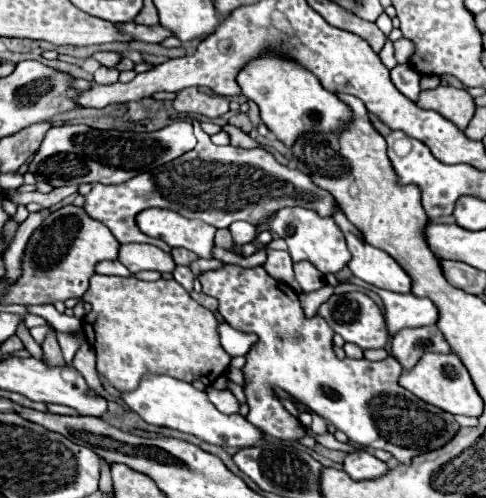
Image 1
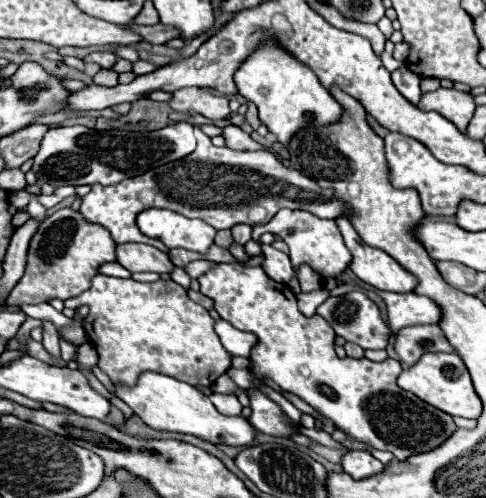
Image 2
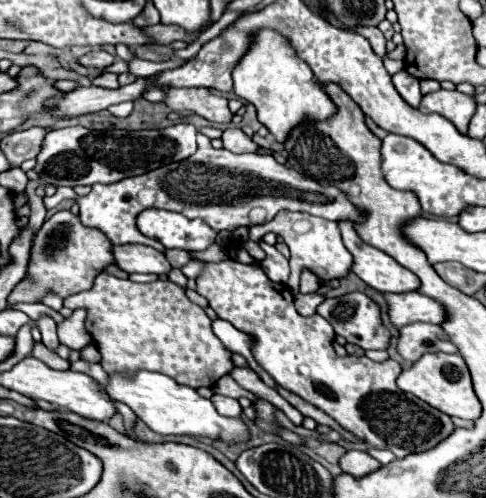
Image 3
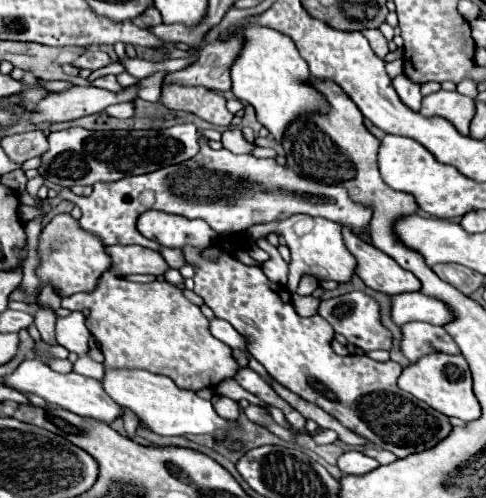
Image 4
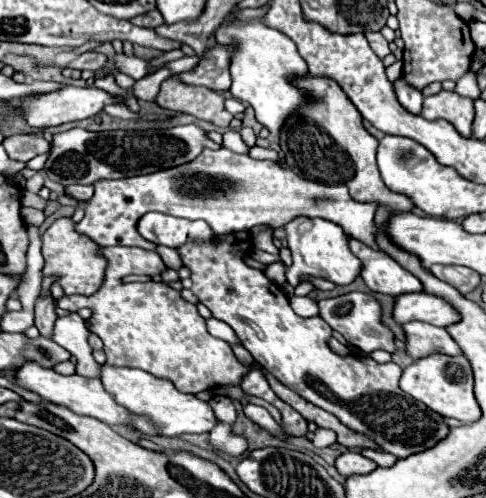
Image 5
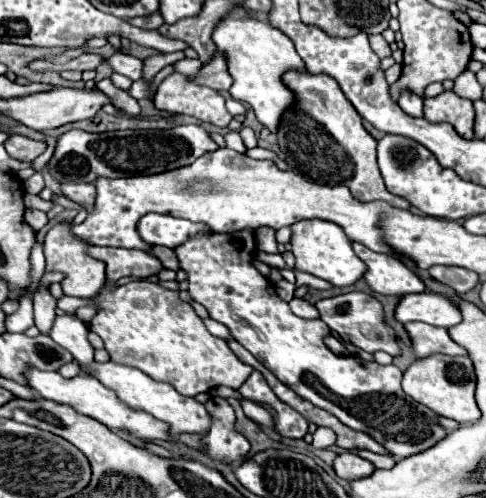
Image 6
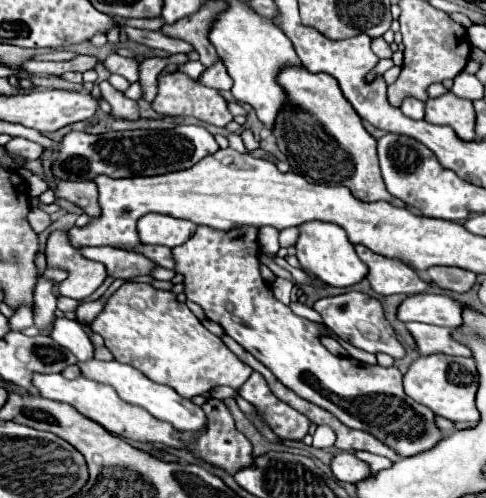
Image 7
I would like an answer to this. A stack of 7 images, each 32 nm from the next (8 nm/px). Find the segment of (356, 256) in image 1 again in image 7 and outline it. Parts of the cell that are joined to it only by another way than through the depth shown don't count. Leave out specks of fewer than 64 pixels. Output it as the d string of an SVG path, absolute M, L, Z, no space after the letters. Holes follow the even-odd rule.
M356 244L358 258L368 266L366 280L370 282L372 290L390 296L390 294L418 294L426 292L428 282L424 282L416 270L396 258L386 258L368 248Z

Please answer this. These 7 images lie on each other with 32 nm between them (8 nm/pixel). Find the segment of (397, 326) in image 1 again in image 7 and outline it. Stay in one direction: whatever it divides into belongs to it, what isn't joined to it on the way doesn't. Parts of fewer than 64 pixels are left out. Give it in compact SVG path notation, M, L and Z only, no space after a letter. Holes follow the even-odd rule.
M412 294L398 306L398 320L456 328L462 324L460 302L442 294Z

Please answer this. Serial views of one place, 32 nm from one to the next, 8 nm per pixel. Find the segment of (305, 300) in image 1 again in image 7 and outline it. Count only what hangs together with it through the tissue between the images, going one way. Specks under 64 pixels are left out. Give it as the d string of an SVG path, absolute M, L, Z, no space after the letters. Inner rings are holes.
M298 300L290 302L290 309L300 317L308 318L308 320L320 320L320 322L322 322L320 314L314 312L312 306L308 306L308 304L304 304L304 302L298 302Z

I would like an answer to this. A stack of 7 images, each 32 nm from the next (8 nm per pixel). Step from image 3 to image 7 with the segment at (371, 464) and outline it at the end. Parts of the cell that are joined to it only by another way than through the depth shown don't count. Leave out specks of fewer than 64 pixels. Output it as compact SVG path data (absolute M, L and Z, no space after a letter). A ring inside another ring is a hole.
M340 452L332 458L330 464L334 476L342 482L358 482L370 476L370 466L362 460L358 460L352 452Z

